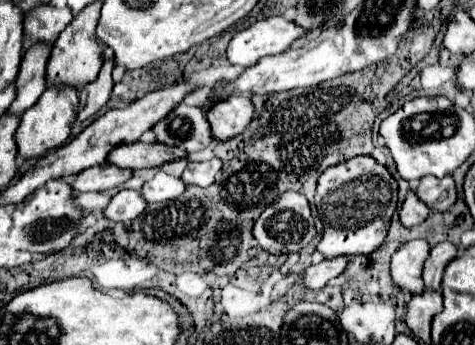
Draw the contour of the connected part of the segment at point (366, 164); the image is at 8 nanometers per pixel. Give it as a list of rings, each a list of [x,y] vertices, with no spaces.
[[[354,157],[328,167],[320,175],[314,201],[318,213],[324,215],[324,237],[318,251],[326,259],[338,255],[368,255],[382,245],[388,233],[392,215],[398,207],[398,181],[376,159]]]

